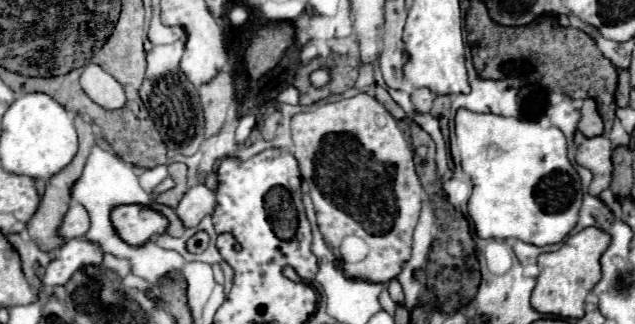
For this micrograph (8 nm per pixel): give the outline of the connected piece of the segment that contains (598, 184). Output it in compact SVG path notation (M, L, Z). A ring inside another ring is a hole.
M605 136L587 138L577 148L577 164L583 168L589 168L593 174L593 182L589 186L591 196L599 196L605 188L609 188L611 182L611 142Z

